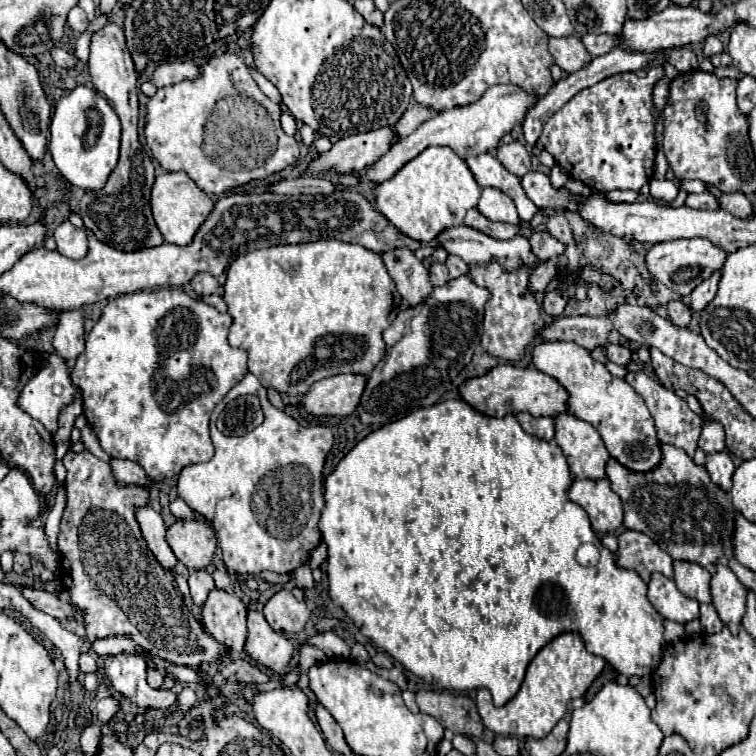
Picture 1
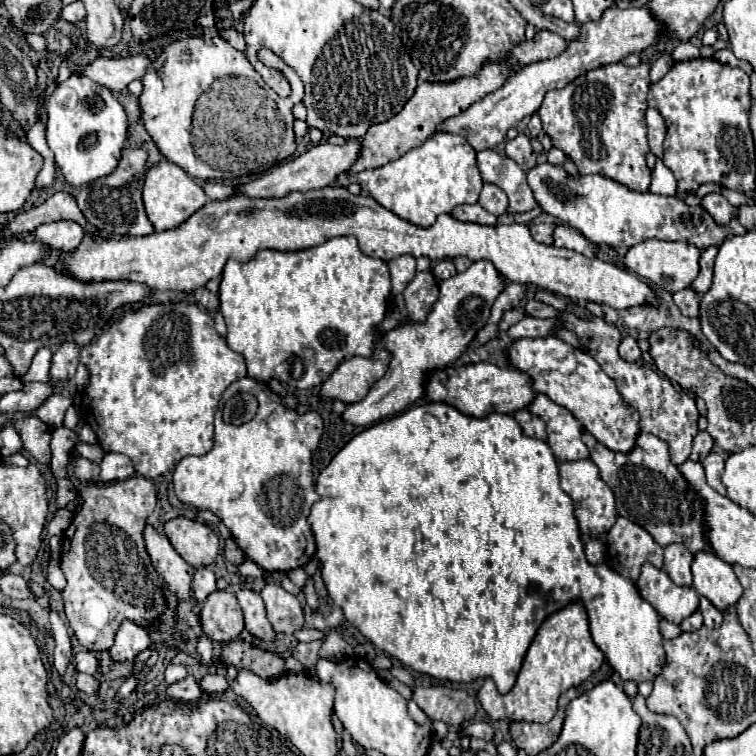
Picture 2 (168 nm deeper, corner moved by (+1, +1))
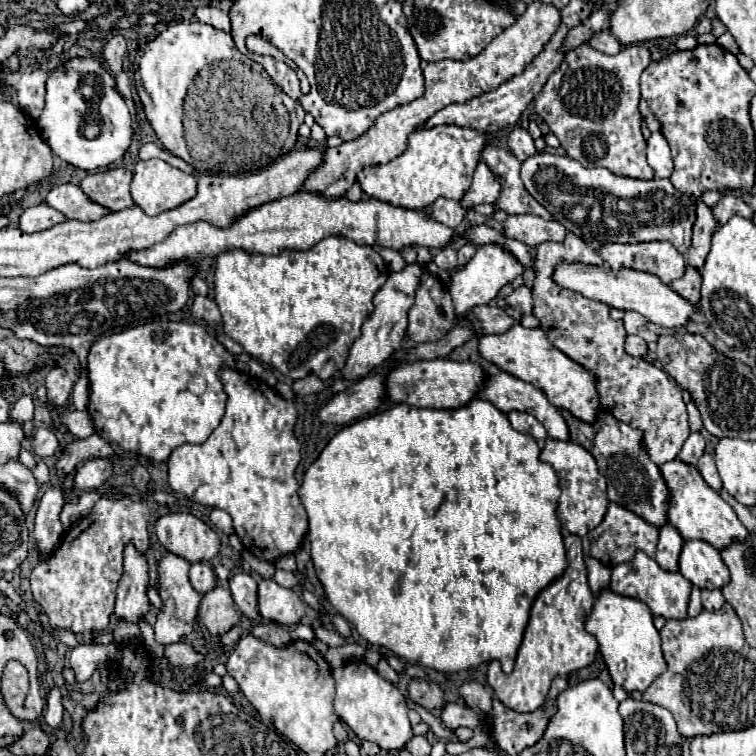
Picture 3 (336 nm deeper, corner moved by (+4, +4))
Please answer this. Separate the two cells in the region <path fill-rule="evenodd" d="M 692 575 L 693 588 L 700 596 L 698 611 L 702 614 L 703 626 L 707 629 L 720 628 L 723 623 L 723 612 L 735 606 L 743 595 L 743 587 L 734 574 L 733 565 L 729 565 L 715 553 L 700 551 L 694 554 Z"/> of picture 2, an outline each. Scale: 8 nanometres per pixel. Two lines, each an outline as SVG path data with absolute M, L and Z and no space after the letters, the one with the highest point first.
M700 551L692 562L693 588L719 611L735 606L743 595L743 587L734 574L733 565L715 553Z
M700 596L698 611L702 614L703 626L706 626L707 629L721 627L723 623L723 611L719 611L704 596Z

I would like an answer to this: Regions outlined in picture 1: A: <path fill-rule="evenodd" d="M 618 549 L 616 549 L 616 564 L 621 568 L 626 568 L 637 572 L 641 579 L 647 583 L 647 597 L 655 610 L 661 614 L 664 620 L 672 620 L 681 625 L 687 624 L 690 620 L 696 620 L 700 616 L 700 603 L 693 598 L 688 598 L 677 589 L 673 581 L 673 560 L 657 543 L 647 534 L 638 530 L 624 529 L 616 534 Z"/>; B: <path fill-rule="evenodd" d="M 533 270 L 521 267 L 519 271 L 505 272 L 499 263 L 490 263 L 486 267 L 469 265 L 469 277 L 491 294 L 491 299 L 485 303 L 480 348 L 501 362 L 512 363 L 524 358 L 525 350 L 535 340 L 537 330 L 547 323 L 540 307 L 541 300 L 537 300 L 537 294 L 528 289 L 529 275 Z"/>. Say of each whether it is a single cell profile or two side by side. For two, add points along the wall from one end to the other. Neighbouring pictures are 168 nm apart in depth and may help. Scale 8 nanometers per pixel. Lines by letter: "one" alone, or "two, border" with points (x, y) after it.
A: two, border (671, 578), (655, 571), (647, 583)
B: one

